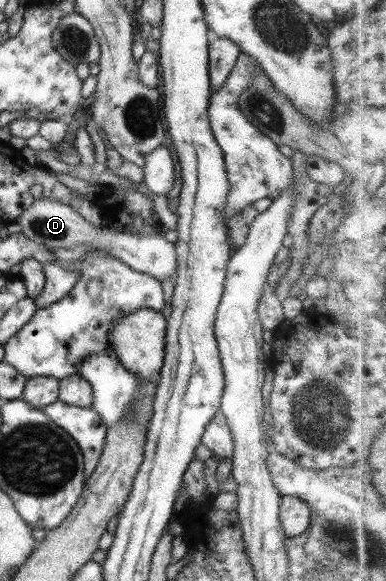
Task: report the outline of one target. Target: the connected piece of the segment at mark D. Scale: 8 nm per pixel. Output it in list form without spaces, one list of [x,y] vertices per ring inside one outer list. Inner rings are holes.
[[[35,196],[33,203],[19,215],[16,224],[21,228],[21,233],[31,241],[55,249],[69,249],[78,245],[92,245],[100,247],[111,257],[122,261],[129,269],[146,273],[159,281],[171,277],[173,285],[175,271],[175,252],[173,244],[163,237],[161,229],[155,230],[150,236],[134,235],[130,231],[118,232],[107,225],[94,226],[85,221],[76,211],[68,205],[58,201],[41,200]]]

